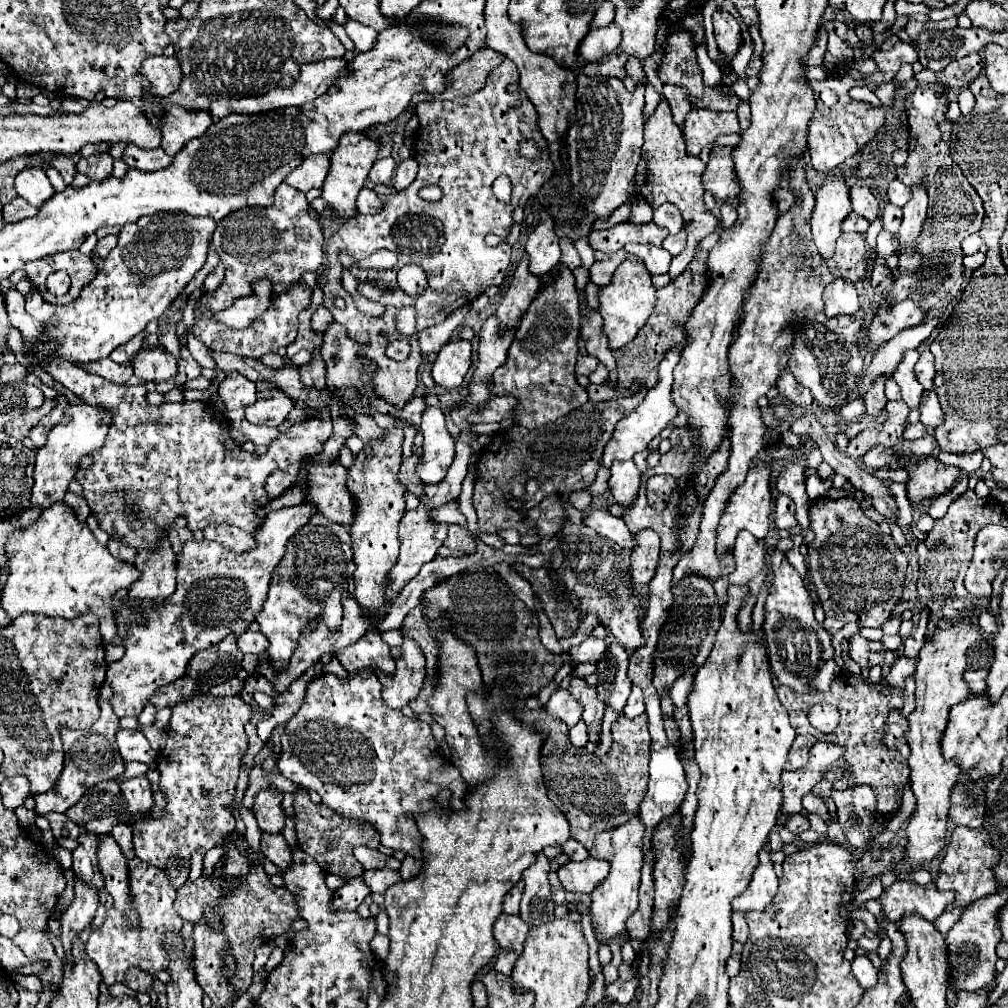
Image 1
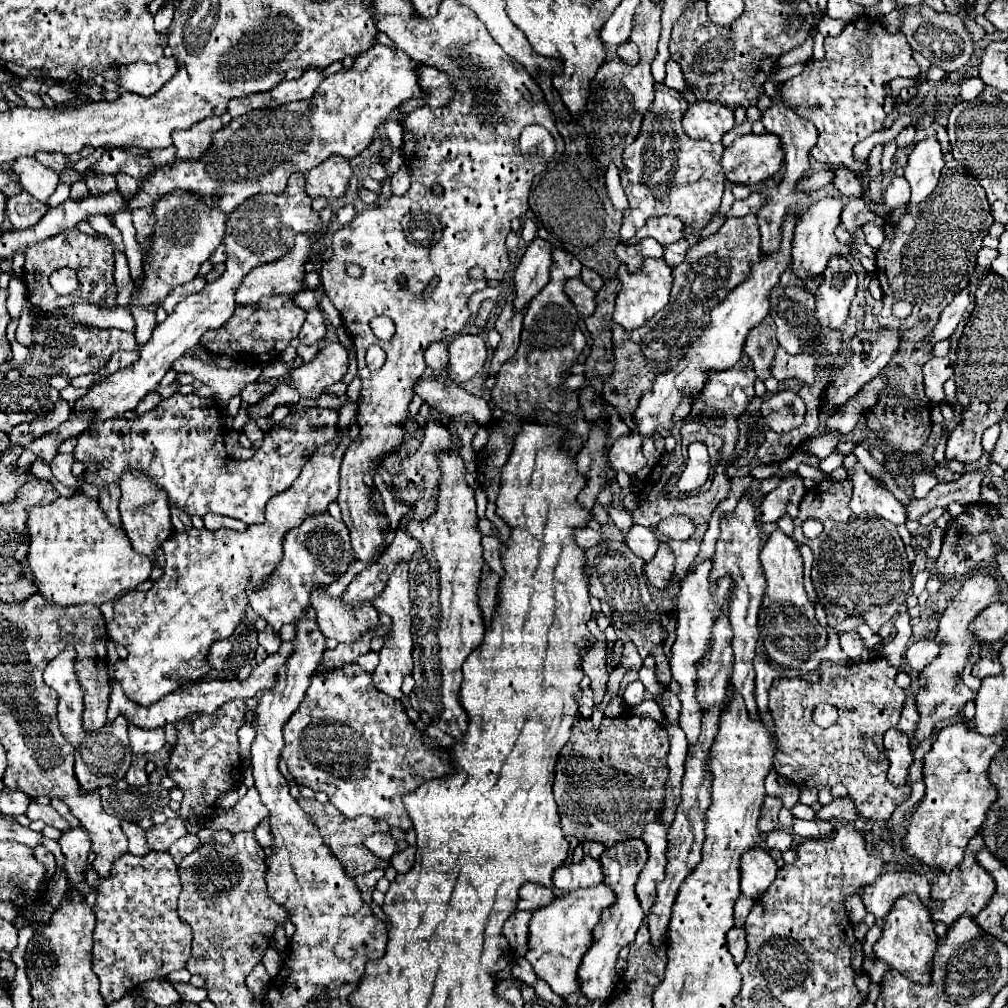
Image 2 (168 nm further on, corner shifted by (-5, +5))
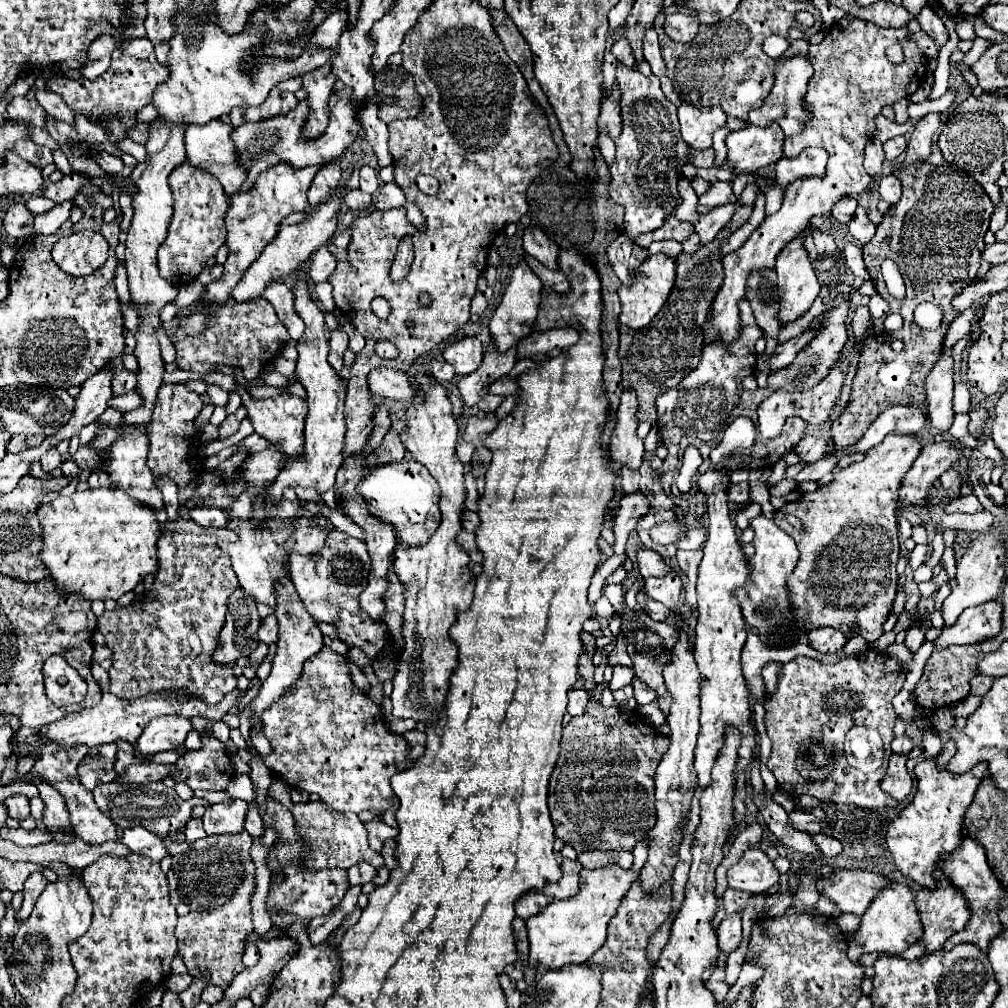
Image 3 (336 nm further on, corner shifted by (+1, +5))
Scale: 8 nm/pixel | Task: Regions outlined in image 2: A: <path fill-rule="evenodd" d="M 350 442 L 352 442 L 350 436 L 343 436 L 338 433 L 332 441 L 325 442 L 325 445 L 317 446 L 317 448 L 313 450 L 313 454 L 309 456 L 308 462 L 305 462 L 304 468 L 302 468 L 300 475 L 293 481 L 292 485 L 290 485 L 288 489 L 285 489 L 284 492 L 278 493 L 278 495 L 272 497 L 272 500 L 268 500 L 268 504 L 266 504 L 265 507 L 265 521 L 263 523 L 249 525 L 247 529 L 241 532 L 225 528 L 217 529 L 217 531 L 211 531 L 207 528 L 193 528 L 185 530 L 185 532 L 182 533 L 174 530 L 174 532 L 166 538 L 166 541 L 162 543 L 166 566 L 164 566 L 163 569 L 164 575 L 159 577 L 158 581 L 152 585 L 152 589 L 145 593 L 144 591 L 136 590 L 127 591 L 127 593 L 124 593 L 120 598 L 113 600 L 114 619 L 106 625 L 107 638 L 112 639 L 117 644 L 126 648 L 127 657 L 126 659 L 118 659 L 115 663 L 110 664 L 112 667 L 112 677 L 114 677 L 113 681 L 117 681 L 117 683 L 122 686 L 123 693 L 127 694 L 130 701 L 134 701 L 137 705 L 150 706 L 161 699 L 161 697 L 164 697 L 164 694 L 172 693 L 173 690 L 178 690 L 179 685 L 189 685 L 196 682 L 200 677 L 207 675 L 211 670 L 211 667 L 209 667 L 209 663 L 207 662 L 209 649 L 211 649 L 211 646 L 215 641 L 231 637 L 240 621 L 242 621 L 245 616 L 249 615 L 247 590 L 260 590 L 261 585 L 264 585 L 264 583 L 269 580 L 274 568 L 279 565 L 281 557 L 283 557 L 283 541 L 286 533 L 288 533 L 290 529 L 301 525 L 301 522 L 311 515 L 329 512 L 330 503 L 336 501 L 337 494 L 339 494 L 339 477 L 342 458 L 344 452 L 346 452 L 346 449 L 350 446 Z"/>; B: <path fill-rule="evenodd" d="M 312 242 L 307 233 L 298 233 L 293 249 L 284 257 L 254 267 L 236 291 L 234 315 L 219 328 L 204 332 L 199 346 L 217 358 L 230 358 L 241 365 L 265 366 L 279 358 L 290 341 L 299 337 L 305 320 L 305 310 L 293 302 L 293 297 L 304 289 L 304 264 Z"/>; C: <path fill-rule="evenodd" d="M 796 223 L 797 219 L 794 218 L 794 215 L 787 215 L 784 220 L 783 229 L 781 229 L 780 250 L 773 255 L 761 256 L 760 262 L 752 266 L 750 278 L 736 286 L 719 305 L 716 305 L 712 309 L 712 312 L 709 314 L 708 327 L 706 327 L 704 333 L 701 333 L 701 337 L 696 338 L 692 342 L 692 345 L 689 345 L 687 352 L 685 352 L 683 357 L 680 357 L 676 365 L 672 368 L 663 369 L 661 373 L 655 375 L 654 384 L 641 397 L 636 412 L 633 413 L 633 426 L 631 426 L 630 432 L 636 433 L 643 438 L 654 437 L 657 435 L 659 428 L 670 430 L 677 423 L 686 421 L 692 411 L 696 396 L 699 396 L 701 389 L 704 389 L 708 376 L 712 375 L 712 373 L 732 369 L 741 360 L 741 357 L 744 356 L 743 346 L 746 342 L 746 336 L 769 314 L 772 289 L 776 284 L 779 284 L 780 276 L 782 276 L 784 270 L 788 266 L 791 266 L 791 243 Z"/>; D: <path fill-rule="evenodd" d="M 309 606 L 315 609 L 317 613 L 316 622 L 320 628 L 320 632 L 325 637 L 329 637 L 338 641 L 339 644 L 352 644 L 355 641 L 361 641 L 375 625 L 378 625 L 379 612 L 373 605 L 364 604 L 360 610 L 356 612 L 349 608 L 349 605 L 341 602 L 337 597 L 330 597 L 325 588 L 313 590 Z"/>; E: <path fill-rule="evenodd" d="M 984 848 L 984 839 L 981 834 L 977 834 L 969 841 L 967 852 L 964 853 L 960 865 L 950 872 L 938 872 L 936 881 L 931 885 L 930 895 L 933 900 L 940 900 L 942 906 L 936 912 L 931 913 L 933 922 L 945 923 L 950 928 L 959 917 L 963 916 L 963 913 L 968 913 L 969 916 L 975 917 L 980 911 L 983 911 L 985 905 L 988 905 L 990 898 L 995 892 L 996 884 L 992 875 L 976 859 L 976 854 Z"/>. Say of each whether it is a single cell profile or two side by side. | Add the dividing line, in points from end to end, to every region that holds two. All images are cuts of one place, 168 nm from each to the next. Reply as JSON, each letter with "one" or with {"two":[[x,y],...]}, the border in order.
{"A":"one","B":{"two":[[293,294],[264,295],[255,304],[235,306]]},"C":"one","D":"one","E":"one"}

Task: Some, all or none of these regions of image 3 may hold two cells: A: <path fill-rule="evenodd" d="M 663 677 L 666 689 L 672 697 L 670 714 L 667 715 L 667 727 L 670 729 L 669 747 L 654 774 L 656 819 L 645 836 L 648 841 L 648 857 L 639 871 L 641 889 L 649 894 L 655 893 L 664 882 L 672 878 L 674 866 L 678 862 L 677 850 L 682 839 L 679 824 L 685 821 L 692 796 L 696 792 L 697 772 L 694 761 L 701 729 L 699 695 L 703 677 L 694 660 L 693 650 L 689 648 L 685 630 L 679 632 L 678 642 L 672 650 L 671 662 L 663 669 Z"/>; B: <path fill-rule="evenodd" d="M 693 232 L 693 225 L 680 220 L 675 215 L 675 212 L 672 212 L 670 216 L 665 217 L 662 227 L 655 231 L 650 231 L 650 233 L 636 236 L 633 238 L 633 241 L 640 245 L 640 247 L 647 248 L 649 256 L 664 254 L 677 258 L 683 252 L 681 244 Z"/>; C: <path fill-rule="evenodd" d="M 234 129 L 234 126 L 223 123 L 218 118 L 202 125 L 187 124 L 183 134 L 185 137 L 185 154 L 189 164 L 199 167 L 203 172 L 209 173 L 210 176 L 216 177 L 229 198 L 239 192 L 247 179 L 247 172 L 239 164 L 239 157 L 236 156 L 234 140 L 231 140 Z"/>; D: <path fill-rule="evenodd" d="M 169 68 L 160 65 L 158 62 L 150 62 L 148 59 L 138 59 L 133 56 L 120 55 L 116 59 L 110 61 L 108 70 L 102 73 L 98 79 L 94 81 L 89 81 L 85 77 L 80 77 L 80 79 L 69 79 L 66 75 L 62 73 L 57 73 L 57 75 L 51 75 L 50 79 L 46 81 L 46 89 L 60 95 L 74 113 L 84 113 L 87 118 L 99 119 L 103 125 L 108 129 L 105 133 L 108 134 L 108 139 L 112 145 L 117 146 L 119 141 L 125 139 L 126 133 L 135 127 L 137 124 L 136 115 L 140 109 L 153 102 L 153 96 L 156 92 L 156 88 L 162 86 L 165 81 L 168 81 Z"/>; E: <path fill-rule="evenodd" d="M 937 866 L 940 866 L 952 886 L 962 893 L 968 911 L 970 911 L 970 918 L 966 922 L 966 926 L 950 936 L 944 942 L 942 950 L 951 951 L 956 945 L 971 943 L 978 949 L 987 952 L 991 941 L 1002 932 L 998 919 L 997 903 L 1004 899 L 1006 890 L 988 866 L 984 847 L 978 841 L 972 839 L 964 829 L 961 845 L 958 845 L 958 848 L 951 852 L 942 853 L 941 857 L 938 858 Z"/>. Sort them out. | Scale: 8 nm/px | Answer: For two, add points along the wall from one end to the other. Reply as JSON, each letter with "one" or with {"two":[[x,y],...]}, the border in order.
{"A":"one","B":{"two":[[680,244],[673,239],[661,239],[651,242],[646,247]]},"C":"one","D":"one","E":"one"}

